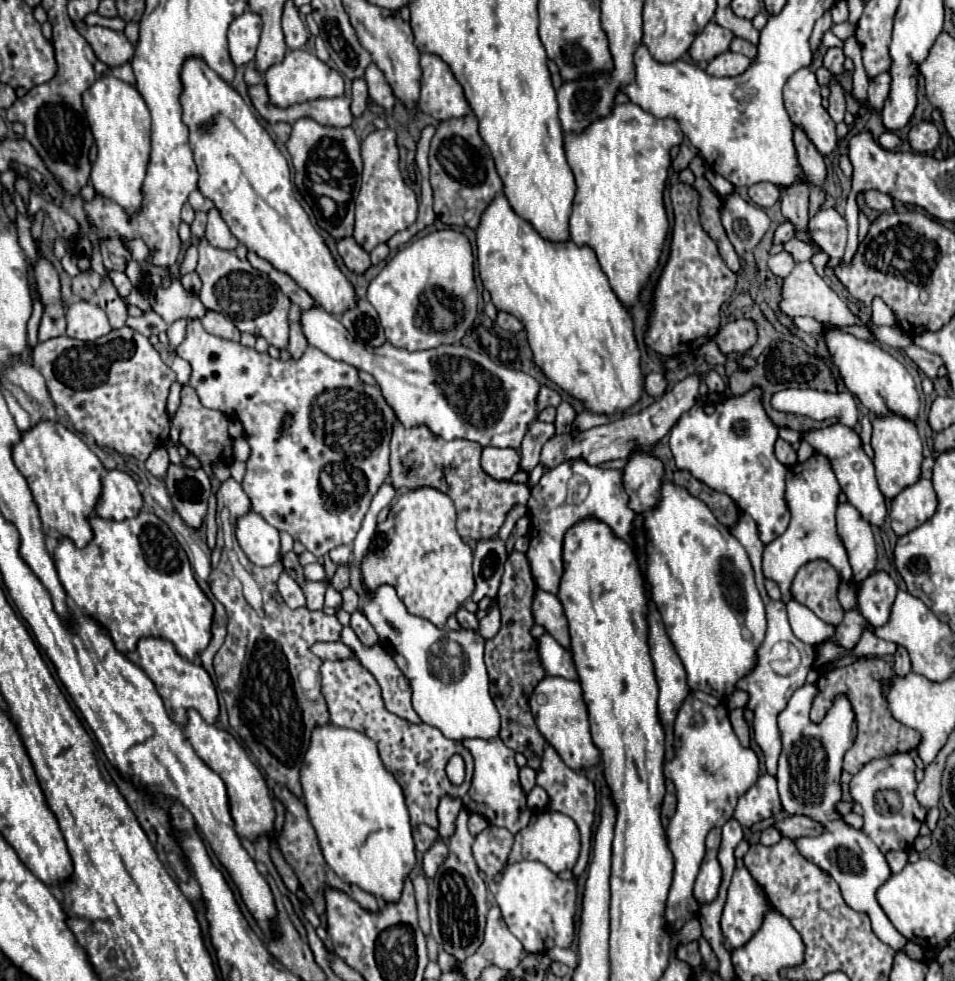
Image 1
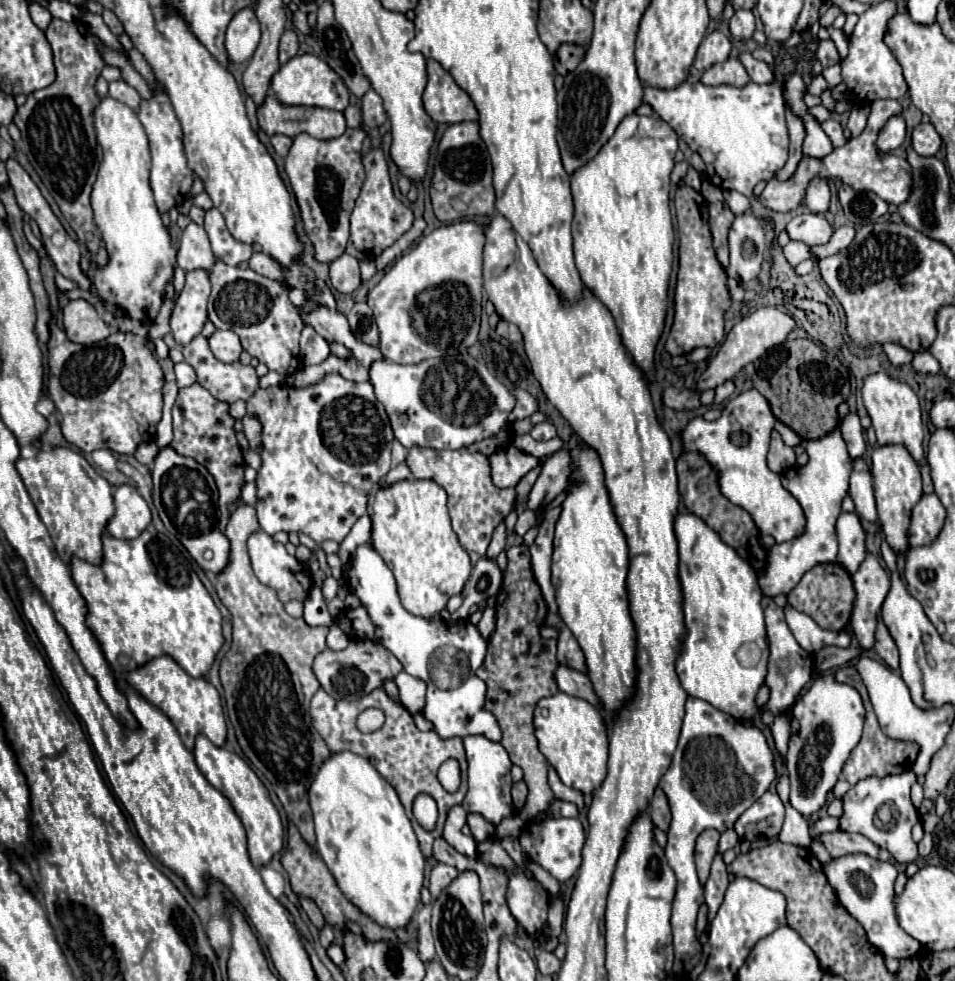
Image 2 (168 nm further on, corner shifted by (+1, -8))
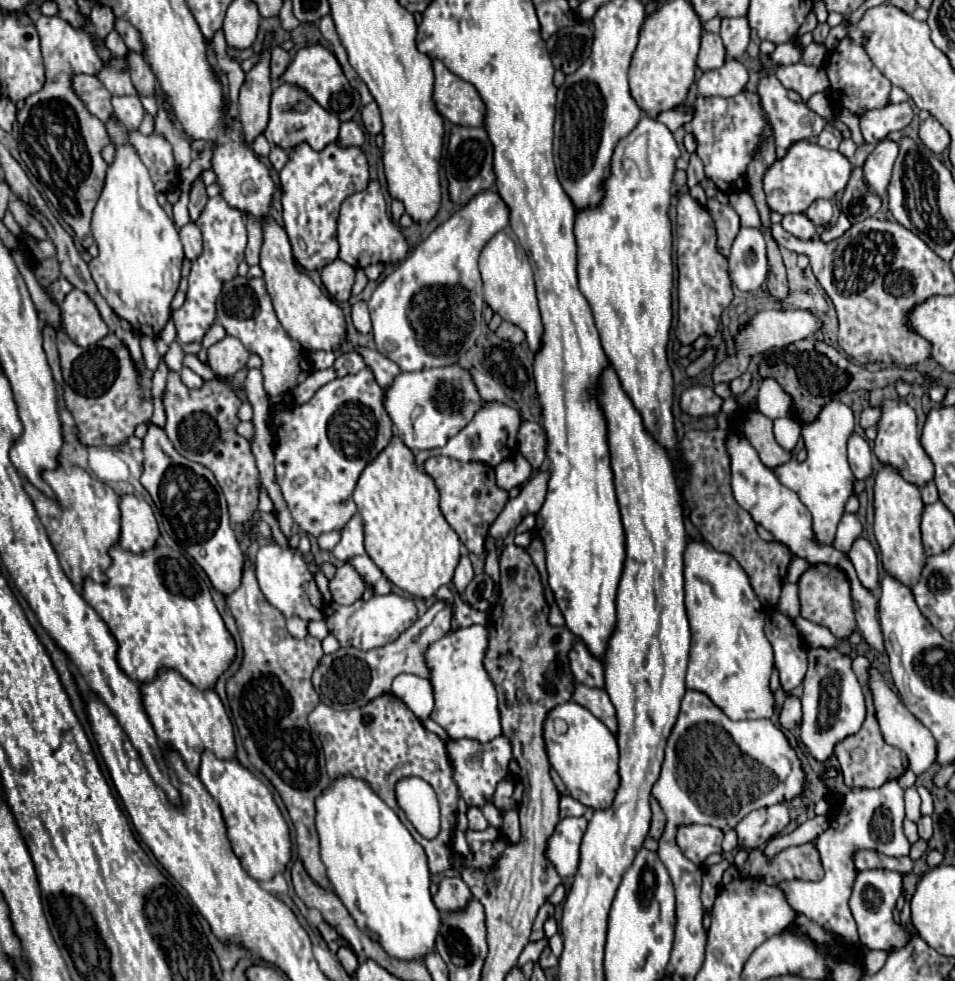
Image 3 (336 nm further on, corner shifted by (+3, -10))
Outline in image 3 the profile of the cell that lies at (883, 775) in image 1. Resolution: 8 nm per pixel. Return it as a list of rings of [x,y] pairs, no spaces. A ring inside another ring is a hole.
[[[896,779],[884,783],[878,789],[852,789],[844,795],[838,815],[832,819],[830,827],[814,839],[814,847],[820,853],[824,867],[824,879],[820,881],[796,881],[798,887],[780,887],[796,913],[806,915],[830,933],[838,935],[846,943],[856,943],[856,923],[848,909],[848,897],[854,883],[854,863],[852,853],[856,849],[876,849],[884,855],[904,857],[910,855],[910,843],[902,829],[904,821],[904,789]]]

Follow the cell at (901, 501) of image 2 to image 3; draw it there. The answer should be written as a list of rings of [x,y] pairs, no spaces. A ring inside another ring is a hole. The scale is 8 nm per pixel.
[[[882,465],[882,469],[876,473],[876,485],[874,485],[874,511],[876,511],[874,535],[882,553],[884,569],[904,585],[914,585],[918,581],[918,575],[926,561],[926,553],[920,539],[922,509],[924,503],[918,485],[908,483],[896,467]]]

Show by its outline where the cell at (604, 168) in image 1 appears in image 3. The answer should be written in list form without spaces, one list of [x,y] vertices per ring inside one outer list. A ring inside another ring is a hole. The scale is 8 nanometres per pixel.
[[[644,115],[638,121],[636,129],[624,139],[620,139],[614,149],[614,155],[608,165],[608,177],[602,183],[604,193],[600,203],[576,209],[576,223],[574,223],[574,235],[578,245],[578,283],[582,295],[588,299],[592,307],[606,357],[610,359],[610,365],[616,369],[626,395],[640,411],[644,427],[670,453],[676,447],[676,433],[672,417],[672,371],[666,361],[668,359],[666,343],[672,325],[672,271],[674,271],[668,207],[672,199],[670,195],[672,175],[676,171],[674,163],[678,157],[680,151],[668,127]],[[638,135],[648,137],[648,165],[650,165],[648,177],[642,177],[638,165],[624,155],[626,145],[632,143]]]

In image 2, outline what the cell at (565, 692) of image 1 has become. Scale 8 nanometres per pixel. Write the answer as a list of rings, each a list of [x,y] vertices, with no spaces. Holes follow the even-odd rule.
[[[556,693],[538,701],[534,727],[542,755],[558,771],[564,785],[582,793],[592,793],[602,785],[608,773],[608,727],[600,709],[584,699]]]

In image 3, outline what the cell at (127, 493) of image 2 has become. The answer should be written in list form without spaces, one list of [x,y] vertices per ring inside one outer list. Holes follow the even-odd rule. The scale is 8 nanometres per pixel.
[[[124,495],[120,499],[120,511],[122,511],[122,529],[118,547],[132,553],[152,549],[160,531],[150,505],[138,499],[136,495]]]

